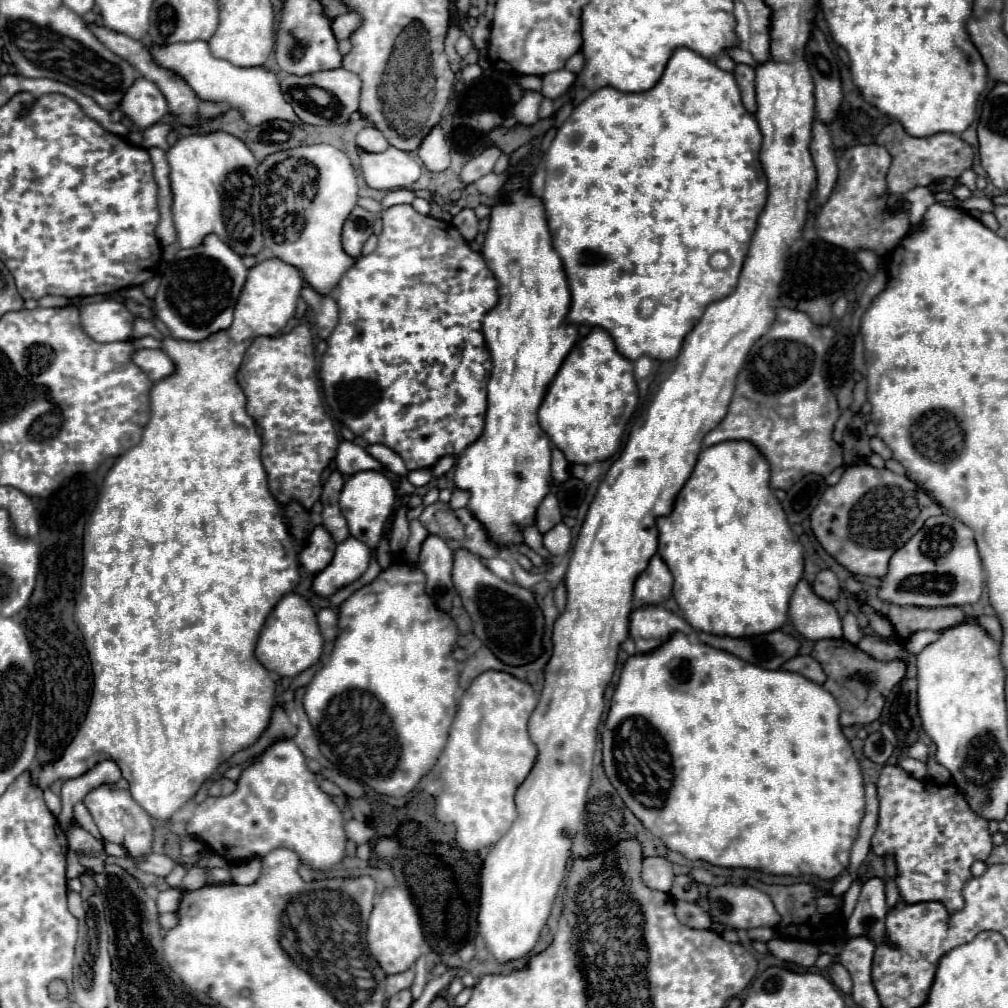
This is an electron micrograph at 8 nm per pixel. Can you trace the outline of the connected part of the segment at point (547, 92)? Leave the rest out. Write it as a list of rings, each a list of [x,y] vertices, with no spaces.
[[[560,69],[560,71],[554,71],[554,73],[548,73],[542,77],[542,95],[544,97],[550,97],[550,99],[558,99],[560,95],[564,95],[570,85],[574,83],[572,79],[574,73],[566,71],[566,69]]]

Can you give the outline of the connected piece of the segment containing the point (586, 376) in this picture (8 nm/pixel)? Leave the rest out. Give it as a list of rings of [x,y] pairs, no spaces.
[[[596,327],[574,345],[562,363],[542,401],[538,419],[540,427],[570,463],[594,463],[616,453],[636,405],[638,387],[632,363],[616,351],[612,337]]]

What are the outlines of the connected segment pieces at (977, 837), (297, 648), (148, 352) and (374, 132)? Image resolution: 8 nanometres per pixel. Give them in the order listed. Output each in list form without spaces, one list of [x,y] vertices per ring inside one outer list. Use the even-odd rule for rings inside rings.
[[[886,765],[878,779],[878,827],[872,837],[872,849],[876,855],[894,855],[896,857],[896,883],[906,903],[922,903],[922,901],[940,901],[946,905],[948,913],[958,913],[964,907],[962,889],[964,883],[974,875],[970,871],[974,861],[986,861],[990,851],[994,849],[992,835],[988,831],[988,821],[982,817],[974,817],[970,813],[970,805],[962,797],[962,793],[952,785],[940,785],[932,779],[914,779],[906,775],[896,765]]]
[[[288,593],[272,609],[272,613],[268,615],[262,627],[262,633],[256,645],[256,659],[268,671],[278,673],[280,677],[296,677],[298,673],[306,671],[310,665],[314,665],[320,659],[322,645],[324,645],[324,639],[320,635],[316,615],[310,603],[296,593]]]
[[[136,349],[132,361],[150,377],[150,381],[160,381],[174,371],[172,361],[160,349]]]
[[[364,127],[358,135],[356,135],[356,145],[364,151],[384,151],[390,147],[390,143],[386,141],[386,137],[382,135],[382,131],[378,131],[376,127]]]

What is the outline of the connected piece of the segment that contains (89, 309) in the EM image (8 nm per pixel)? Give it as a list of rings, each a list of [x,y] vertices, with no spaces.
[[[94,301],[80,309],[80,323],[88,337],[98,343],[130,341],[134,315],[116,301]]]

